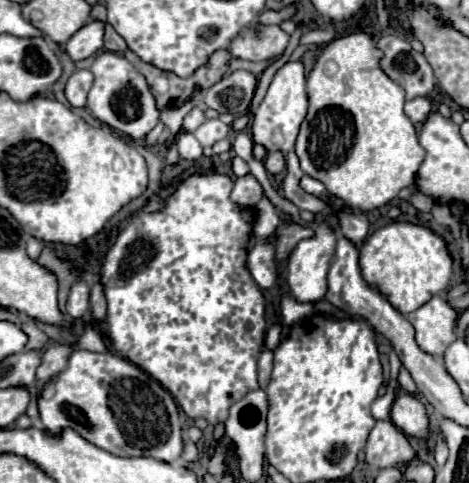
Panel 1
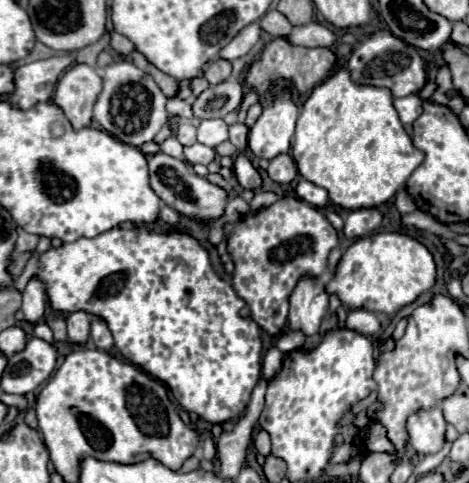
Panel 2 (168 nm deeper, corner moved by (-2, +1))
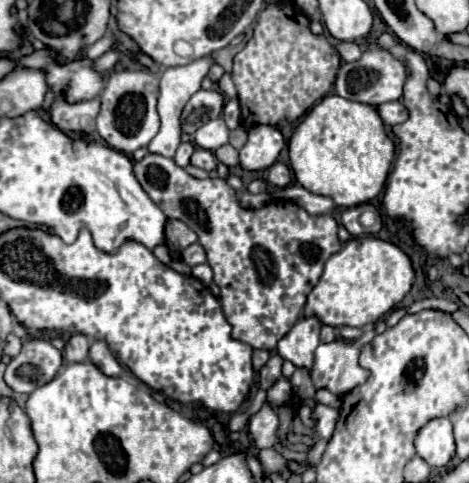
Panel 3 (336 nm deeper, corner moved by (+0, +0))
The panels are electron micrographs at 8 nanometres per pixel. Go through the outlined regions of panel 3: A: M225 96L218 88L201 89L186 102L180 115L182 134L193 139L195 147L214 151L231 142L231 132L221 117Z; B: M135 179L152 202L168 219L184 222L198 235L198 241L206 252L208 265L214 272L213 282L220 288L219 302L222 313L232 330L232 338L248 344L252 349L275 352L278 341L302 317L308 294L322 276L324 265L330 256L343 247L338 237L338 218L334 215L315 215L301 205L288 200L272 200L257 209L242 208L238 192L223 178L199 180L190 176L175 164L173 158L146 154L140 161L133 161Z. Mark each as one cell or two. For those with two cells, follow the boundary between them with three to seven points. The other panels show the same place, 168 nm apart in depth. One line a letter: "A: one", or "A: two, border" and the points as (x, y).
A: two, border (220, 117), (215, 117), (204, 123), (194, 133), (193, 138)
B: one

